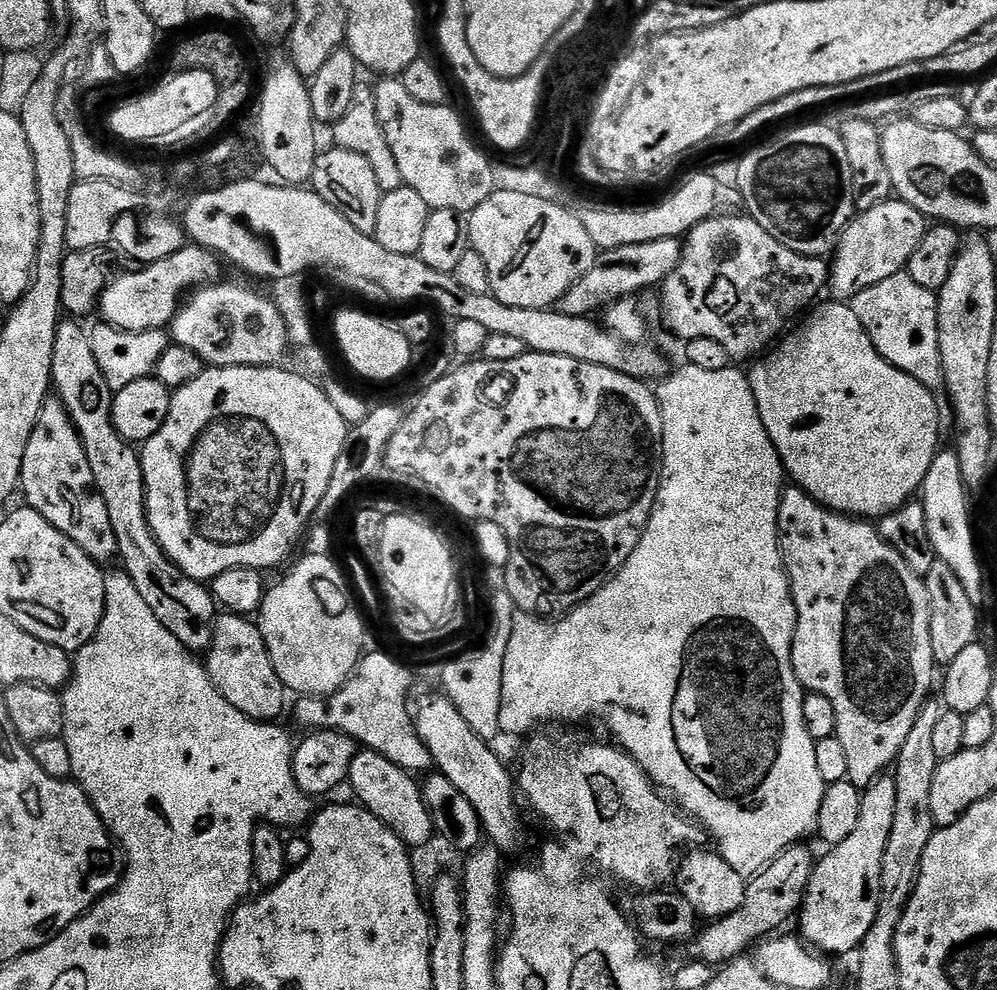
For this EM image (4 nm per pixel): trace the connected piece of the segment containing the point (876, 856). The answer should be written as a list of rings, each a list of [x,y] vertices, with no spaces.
[[[881,774],[872,781],[872,785],[863,789],[862,814],[858,814],[858,822],[843,842],[831,845],[824,857],[815,861],[812,877],[804,890],[804,900],[798,909],[800,920],[799,935],[813,949],[821,953],[833,952],[836,956],[844,956],[847,952],[855,953],[861,942],[870,934],[870,926],[874,926],[874,918],[880,905],[880,879],[882,878],[882,858],[886,850],[886,842],[890,842],[890,826],[894,824],[894,802],[896,801],[896,781],[891,775]]]

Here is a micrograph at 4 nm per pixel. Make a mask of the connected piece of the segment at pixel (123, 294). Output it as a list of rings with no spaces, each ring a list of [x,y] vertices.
[[[185,246],[179,248],[170,258],[162,258],[153,264],[145,264],[137,267],[137,272],[124,272],[121,276],[113,275],[104,286],[104,292],[100,296],[98,305],[98,316],[109,328],[117,328],[123,332],[145,332],[146,330],[167,329],[173,318],[180,311],[180,305],[186,294],[193,290],[211,284],[217,279],[220,272],[221,261],[216,253],[208,251],[207,248],[199,246]]]

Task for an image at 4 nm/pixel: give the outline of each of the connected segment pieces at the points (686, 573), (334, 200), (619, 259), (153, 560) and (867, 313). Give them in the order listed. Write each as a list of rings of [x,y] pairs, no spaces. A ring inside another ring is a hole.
[[[687,362],[681,363],[681,365],[677,372],[675,369],[670,375],[659,381],[654,388],[656,401],[660,404],[660,413],[662,414],[662,442],[660,443],[660,455],[658,457],[660,461],[660,489],[656,495],[656,503],[661,509],[668,508],[668,516],[654,514],[650,518],[650,522],[646,526],[646,530],[642,534],[634,554],[630,554],[630,558],[626,558],[626,562],[616,571],[612,579],[607,584],[603,584],[590,599],[575,605],[571,610],[565,611],[563,615],[553,619],[551,622],[547,619],[527,614],[513,615],[510,646],[506,650],[506,662],[502,666],[500,732],[503,735],[520,736],[523,732],[529,731],[528,733],[531,733],[533,730],[536,730],[531,730],[531,728],[536,728],[539,724],[546,723],[547,720],[588,720],[591,716],[602,715],[603,712],[605,718],[612,724],[628,724],[624,728],[624,741],[622,741],[624,751],[636,759],[640,769],[648,775],[649,780],[657,788],[667,793],[695,823],[700,825],[707,835],[708,832],[712,835],[712,840],[716,843],[713,844],[715,851],[720,853],[721,858],[730,866],[734,866],[734,870],[738,870],[738,874],[742,874],[745,878],[751,878],[757,876],[775,856],[782,854],[790,845],[801,843],[805,838],[808,838],[804,836],[813,835],[816,832],[818,810],[822,810],[822,798],[824,797],[826,787],[822,782],[822,777],[818,775],[818,765],[814,755],[816,741],[810,738],[810,734],[806,734],[806,722],[802,719],[802,702],[806,695],[806,689],[800,685],[800,680],[797,678],[796,671],[792,665],[792,643],[796,633],[796,607],[794,606],[792,591],[788,585],[788,573],[784,571],[784,555],[780,552],[780,531],[778,530],[778,510],[780,509],[780,494],[782,491],[780,476],[783,477],[785,475],[785,470],[783,464],[780,463],[780,455],[774,446],[774,442],[770,442],[770,434],[766,434],[766,426],[762,422],[760,411],[756,405],[756,396],[752,393],[751,379],[745,373],[743,376],[736,369],[736,366],[730,366],[726,370],[701,370],[699,366],[694,366]]]
[[[335,146],[329,149],[329,152],[321,151],[317,155],[310,181],[312,191],[326,198],[326,202],[330,202],[330,206],[334,206],[342,218],[362,230],[362,234],[375,236],[382,193],[374,169],[370,167],[370,162],[366,162],[366,158],[362,158],[362,154],[354,154],[354,150],[342,150]]]
[[[662,238],[654,242],[642,242],[634,246],[618,246],[601,251],[597,255],[594,266],[566,294],[562,294],[558,310],[562,314],[571,316],[591,317],[592,312],[607,309],[618,300],[626,300],[635,297],[635,292],[640,292],[643,288],[652,288],[663,285],[664,280],[678,266],[682,244],[679,239],[671,240]]]
[[[72,318],[61,323],[54,342],[54,362],[52,363],[52,382],[55,395],[66,406],[72,424],[82,438],[82,446],[86,450],[86,458],[90,458],[90,471],[94,473],[94,482],[98,486],[98,494],[102,494],[102,502],[106,502],[106,510],[110,514],[110,526],[114,526],[114,538],[118,538],[118,560],[123,571],[134,582],[138,594],[142,594],[146,606],[154,610],[154,618],[182,642],[182,646],[193,654],[207,653],[212,644],[212,626],[218,615],[218,605],[211,591],[201,581],[187,576],[184,571],[164,555],[162,546],[154,538],[148,525],[148,495],[144,485],[144,471],[140,461],[140,452],[129,441],[122,439],[112,421],[112,397],[114,390],[106,382],[102,370],[98,366],[98,358],[94,356],[92,336],[79,328]]]
[[[905,270],[874,286],[863,288],[850,303],[875,349],[896,369],[910,374],[930,389],[941,385],[941,347],[938,346],[937,293],[926,290]]]

